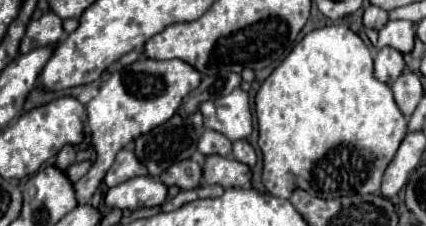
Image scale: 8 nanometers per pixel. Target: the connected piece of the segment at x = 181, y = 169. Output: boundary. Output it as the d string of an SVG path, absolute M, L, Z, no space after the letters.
M185 159L179 163L173 163L167 171L161 173L159 181L167 187L177 185L179 189L197 189L201 185L203 169L193 159Z

